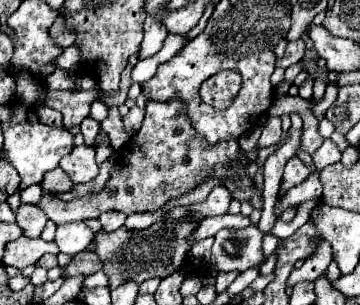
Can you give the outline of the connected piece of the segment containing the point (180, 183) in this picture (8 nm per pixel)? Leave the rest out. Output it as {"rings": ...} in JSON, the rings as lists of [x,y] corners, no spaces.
{"rings":[[[148,101],[146,117],[140,131],[128,141],[120,167],[112,173],[112,179],[108,181],[106,189],[100,195],[92,195],[76,201],[62,201],[56,195],[52,197],[52,193],[44,193],[38,207],[56,225],[92,219],[110,209],[130,215],[140,211],[154,211],[162,207],[168,199],[174,199],[194,189],[208,177],[226,177],[226,187],[230,189],[232,197],[240,201],[252,201],[254,207],[262,209],[262,197],[258,195],[254,181],[246,175],[244,167],[230,165],[238,157],[240,151],[238,141],[232,139],[220,145],[206,145],[200,135],[198,137],[194,135],[196,133],[190,129],[188,115],[184,113],[180,101],[170,101],[170,103]]]}

